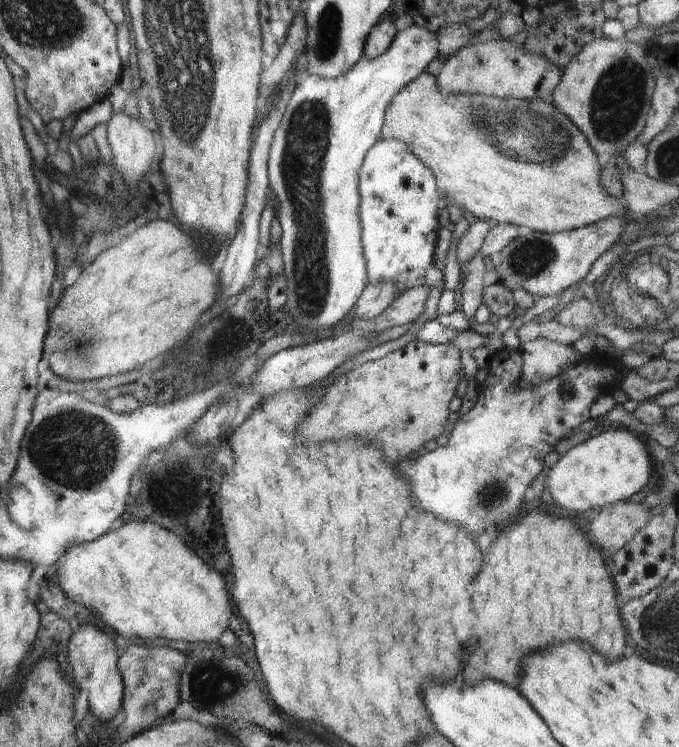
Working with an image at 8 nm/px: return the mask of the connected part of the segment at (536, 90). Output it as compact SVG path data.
M507 38L466 45L444 61L444 67L435 76L442 94L484 94L500 98L544 100L551 103L552 93L556 90L563 73L558 66L548 64L546 58L524 52L521 44Z

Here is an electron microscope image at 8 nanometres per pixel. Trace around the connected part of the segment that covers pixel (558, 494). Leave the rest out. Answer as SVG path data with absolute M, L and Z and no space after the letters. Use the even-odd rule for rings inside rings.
M617 426L614 430L603 427L592 433L586 441L570 448L558 462L550 467L546 486L554 502L564 510L586 512L608 504L637 499L646 491L652 477L653 459L648 446L634 432Z

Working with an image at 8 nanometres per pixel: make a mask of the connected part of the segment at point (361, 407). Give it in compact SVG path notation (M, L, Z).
M416 339L401 349L389 352L386 356L384 356L384 358L380 358L379 360L376 360L376 362L368 361L361 366L358 366L358 368L354 368L354 370L346 374L344 373L338 377L332 386L325 389L322 400L316 404L316 408L312 410L312 414L306 416L304 422L298 426L298 434L300 434L300 436L304 436L304 438L308 438L310 441L319 442L338 442L338 440L342 440L342 438L346 438L346 436L368 436L370 440L382 448L382 452L384 452L386 460L388 460L390 464L397 466L400 461L406 458L407 453L412 454L412 452L416 452L416 450L419 450L422 446L424 446L425 442L436 439L438 436L448 432L451 422L448 418L451 412L448 405L450 404L450 400L456 396L456 388L460 383L461 378L463 378L461 351L454 346L453 343L430 344L430 342L420 342L420 340Z

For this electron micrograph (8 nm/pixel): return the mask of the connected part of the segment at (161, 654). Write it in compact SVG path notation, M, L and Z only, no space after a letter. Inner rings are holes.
M130 645L124 650L119 656L117 668L123 680L124 716L130 726L142 731L140 722L172 714L174 706L178 706L178 682L186 662L188 658L182 652L162 646Z

